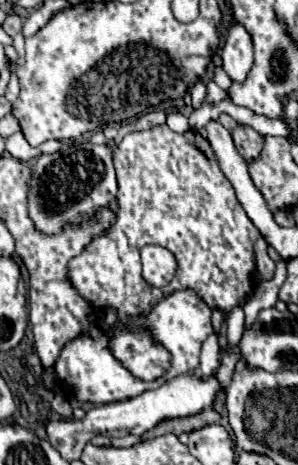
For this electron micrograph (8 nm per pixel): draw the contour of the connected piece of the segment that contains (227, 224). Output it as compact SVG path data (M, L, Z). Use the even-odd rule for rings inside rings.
M152 127L148 131L136 131L126 135L114 155L116 163L116 175L118 175L118 219L116 225L112 225L112 231L102 235L100 239L94 239L80 257L72 259L68 263L68 277L72 279L72 285L88 299L90 303L96 303L96 307L116 307L118 309L118 321L124 319L124 315L136 315L136 311L144 311L148 303L156 303L156 299L162 299L164 295L192 287L206 303L208 307L222 309L224 315L248 299L252 293L252 271L256 269L254 259L254 241L260 237L256 227L252 227L252 221L248 215L244 215L244 209L240 207L232 185L220 171L210 143L196 131L188 131L184 135L178 135L164 127ZM144 245L162 245L170 253L174 253L178 261L178 271L174 279L164 287L152 287L142 277L142 263L140 263L140 249Z

